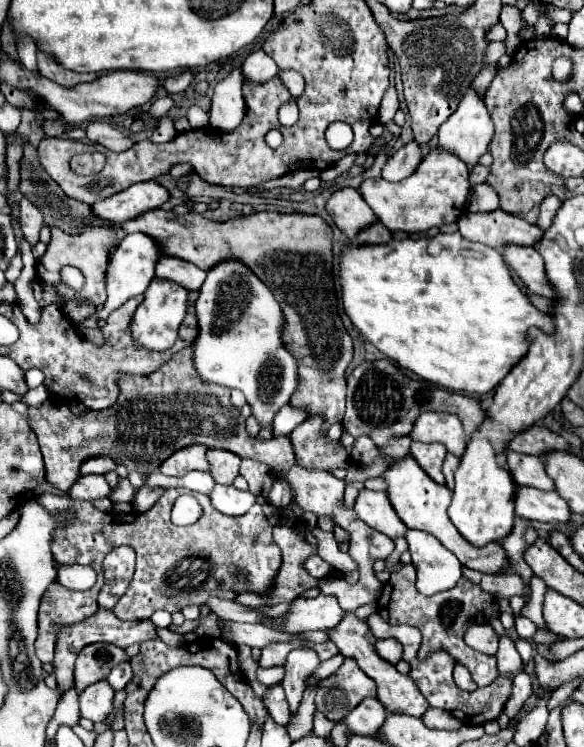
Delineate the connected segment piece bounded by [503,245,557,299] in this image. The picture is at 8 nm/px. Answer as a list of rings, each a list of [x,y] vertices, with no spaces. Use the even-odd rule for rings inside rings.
[[[507,245],[507,249],[503,249],[503,259],[509,265],[509,269],[513,269],[521,277],[521,281],[527,285],[527,289],[531,293],[543,295],[547,299],[557,297],[555,289],[547,281],[545,261],[535,249],[519,247],[519,245]]]

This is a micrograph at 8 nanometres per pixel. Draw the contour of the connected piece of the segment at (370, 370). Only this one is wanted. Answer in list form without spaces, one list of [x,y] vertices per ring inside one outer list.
[[[389,359],[365,361],[347,377],[347,413],[343,419],[343,429],[353,437],[369,435],[375,443],[385,445],[391,437],[407,435],[413,429],[417,417],[425,411],[445,411],[457,415],[463,421],[467,435],[471,435],[485,417],[485,411],[477,399],[445,391],[427,381],[411,379]]]

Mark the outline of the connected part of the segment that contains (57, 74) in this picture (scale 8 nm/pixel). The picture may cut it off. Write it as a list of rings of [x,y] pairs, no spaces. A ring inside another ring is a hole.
[[[37,53],[37,57],[39,57],[39,71],[43,73],[43,77],[47,77],[63,87],[75,87],[79,83],[87,83],[87,81],[93,81],[97,77],[95,73],[67,71],[61,65],[55,65],[55,61],[51,61],[51,57],[47,57],[45,53]]]

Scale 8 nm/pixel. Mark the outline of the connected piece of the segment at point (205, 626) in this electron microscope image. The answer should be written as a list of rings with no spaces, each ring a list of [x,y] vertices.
[[[216,615],[201,616],[198,627],[194,630],[198,637],[209,636],[213,638],[220,638],[221,632],[217,626],[218,617]]]

